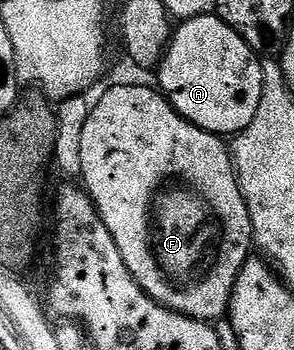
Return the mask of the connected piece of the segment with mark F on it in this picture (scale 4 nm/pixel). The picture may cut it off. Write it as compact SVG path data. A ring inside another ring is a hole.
M112 86L97 100L96 104L94 102L86 120L82 135L82 170L79 177L84 180L82 181L83 189L87 190L92 197L92 203L102 216L106 228L110 228L110 236L114 236L114 244L118 244L118 252L122 252L122 260L126 260L126 268L130 268L130 276L134 276L137 284L154 301L188 318L209 324L227 315L232 289L238 280L238 272L242 272L242 268L253 253L254 239L250 212L246 208L246 200L240 191L240 182L236 179L232 155L221 135L211 134L187 122L159 89L151 90L148 86Z

